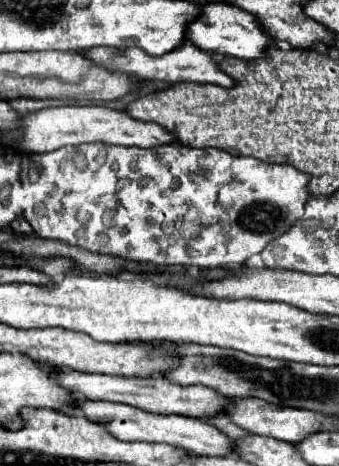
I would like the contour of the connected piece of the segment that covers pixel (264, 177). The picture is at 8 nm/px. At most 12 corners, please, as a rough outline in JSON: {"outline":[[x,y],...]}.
{"outline":[[182,144],[22,154],[34,234],[238,268],[312,198]]}

